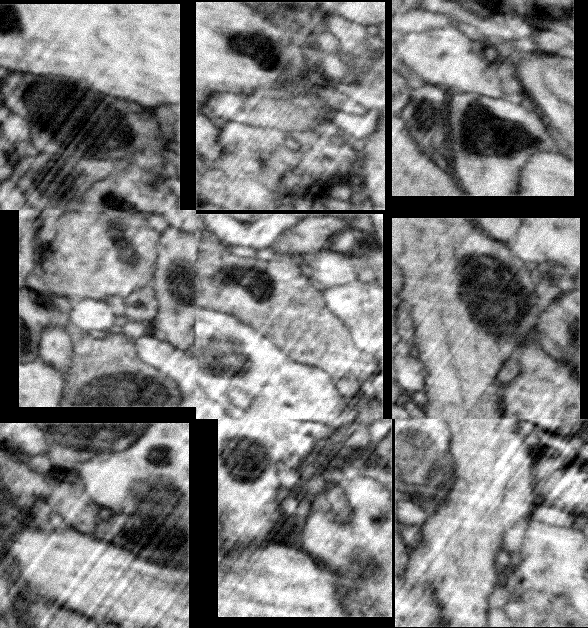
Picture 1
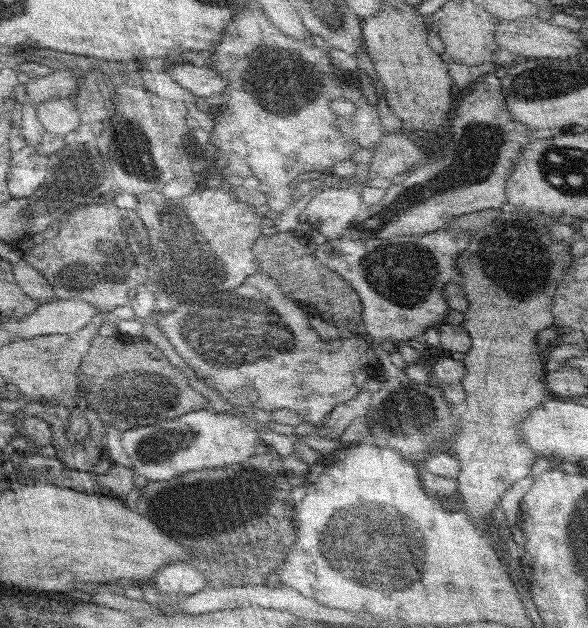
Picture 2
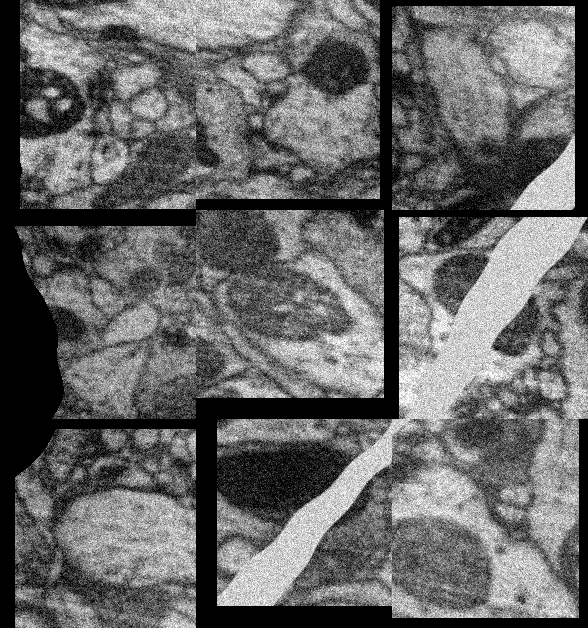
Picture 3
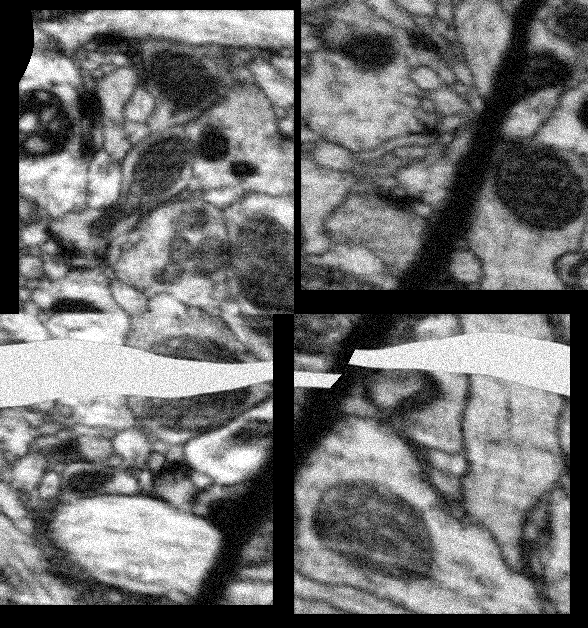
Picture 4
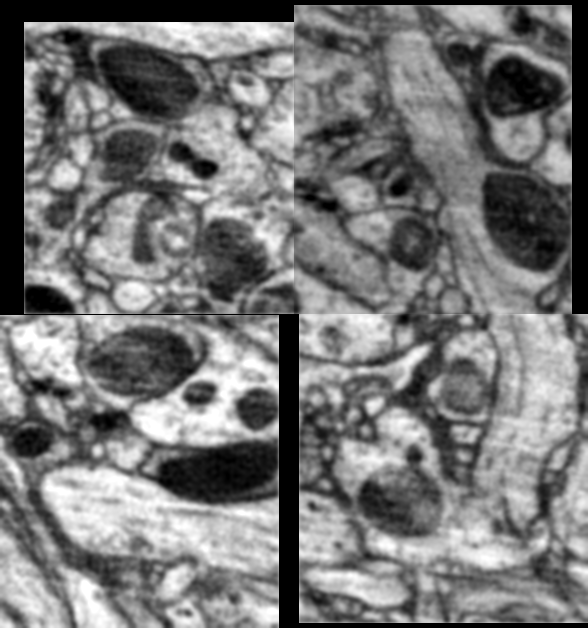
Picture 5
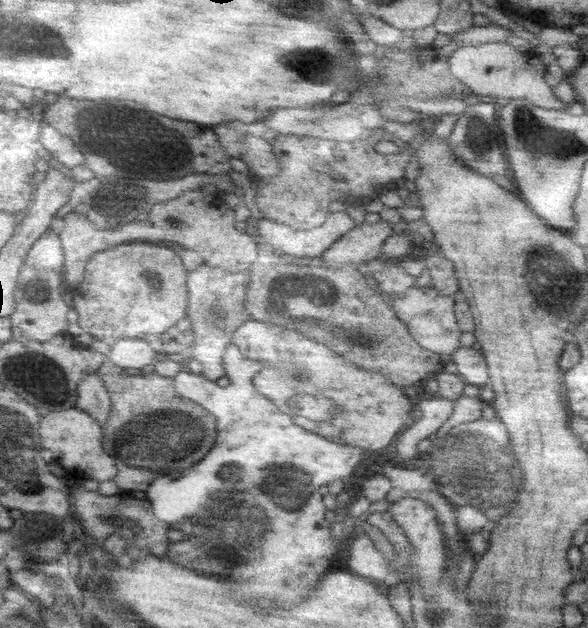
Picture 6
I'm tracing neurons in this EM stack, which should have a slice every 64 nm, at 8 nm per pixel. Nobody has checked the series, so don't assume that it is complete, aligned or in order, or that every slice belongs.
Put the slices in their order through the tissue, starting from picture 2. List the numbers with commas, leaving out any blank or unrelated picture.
2, 3, 4, 5, 1, 6

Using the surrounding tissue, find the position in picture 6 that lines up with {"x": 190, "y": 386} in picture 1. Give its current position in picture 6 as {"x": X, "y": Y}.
{"x": 230, "y": 418}

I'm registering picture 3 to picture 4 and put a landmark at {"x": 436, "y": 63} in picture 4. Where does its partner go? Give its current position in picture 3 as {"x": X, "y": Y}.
{"x": 401, "y": 99}

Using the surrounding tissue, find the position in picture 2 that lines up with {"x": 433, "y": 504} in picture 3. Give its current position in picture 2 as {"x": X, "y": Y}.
{"x": 367, "y": 487}

